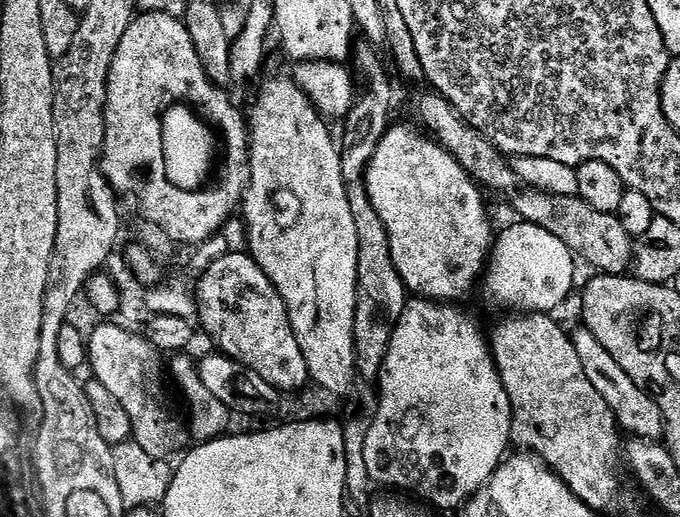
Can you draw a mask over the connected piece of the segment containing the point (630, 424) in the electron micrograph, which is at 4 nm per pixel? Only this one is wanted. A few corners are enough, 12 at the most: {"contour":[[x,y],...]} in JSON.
{"contour":[[592,332],[572,344],[594,390],[625,433],[664,434],[656,399],[632,381]]}

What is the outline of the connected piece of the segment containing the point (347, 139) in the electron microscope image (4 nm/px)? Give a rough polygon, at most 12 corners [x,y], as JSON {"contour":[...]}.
{"contour":[[375,47],[354,48],[368,83],[346,117],[342,170],[358,242],[376,236],[378,278],[395,270],[365,183],[388,133],[392,84]]}

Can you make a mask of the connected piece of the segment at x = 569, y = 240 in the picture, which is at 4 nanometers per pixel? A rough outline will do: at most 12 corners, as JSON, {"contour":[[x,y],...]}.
{"contour":[[527,186],[512,196],[542,226],[610,276],[633,267],[634,237],[579,195]]}

